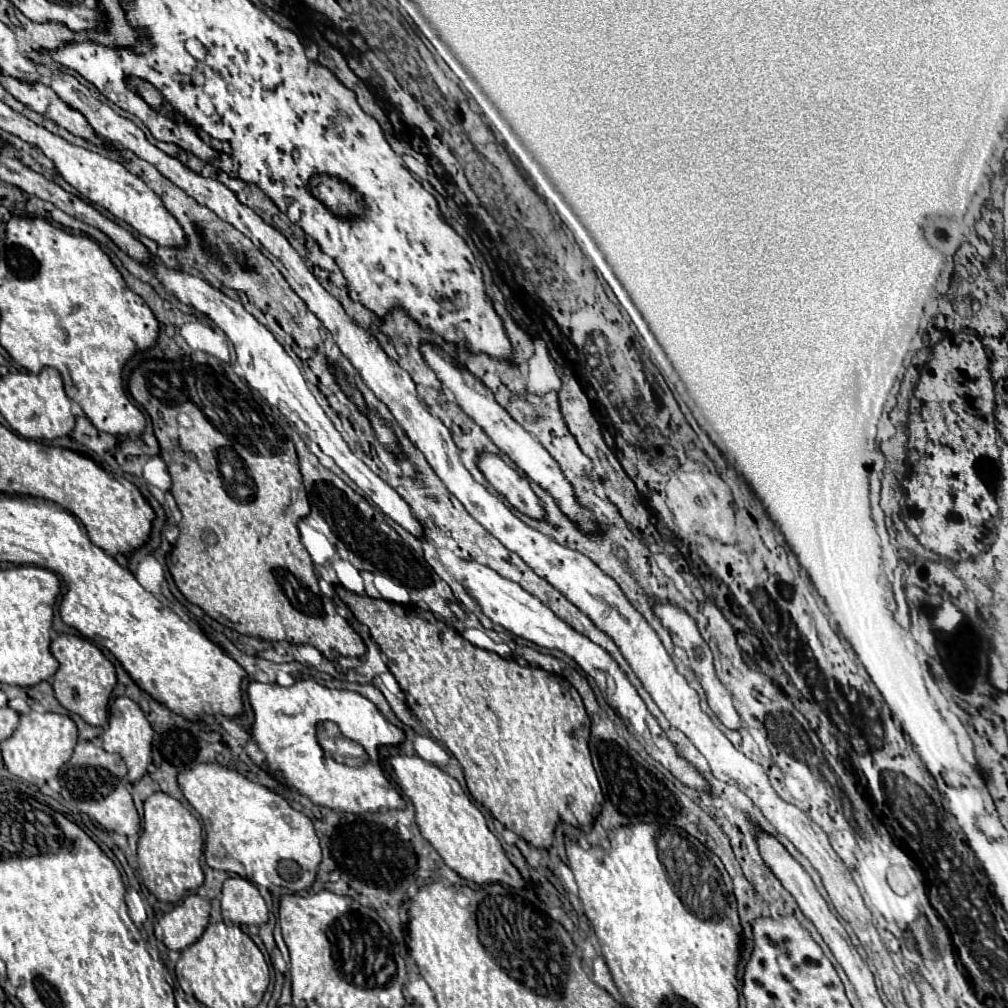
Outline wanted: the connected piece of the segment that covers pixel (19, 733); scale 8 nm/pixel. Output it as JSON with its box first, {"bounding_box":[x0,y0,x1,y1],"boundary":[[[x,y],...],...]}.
{"bounding_box":[1,712,77,786],"boundary":[[[29,712],[19,718],[17,730],[11,738],[1,742],[3,764],[17,778],[43,786],[49,778],[55,778],[59,768],[71,758],[77,744],[77,726],[69,716],[51,714],[51,712]]]}

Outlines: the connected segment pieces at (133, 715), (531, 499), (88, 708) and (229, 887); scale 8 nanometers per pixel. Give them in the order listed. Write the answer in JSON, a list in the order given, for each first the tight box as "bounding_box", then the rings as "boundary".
[{"bounding_box":[101,696,153,782],"boundary":[[[127,696],[115,698],[115,702],[109,708],[109,728],[103,732],[101,742],[107,752],[115,752],[125,760],[127,770],[129,770],[127,772],[129,782],[139,780],[145,774],[147,766],[151,764],[151,740],[153,740],[153,728],[147,722],[143,710]]]},{"bounding_box":[477,452,543,518],"boundary":[[[479,452],[477,456],[477,466],[487,478],[487,482],[501,494],[505,496],[519,512],[531,516],[531,518],[541,518],[543,508],[539,504],[539,498],[535,498],[535,492],[529,486],[529,480],[521,476],[517,470],[509,468],[497,454],[493,452]]]},{"bounding_box":[51,634,117,726],"boundary":[[[61,634],[59,638],[55,638],[51,642],[51,654],[59,662],[59,670],[53,676],[53,690],[59,704],[69,712],[79,714],[87,724],[103,726],[107,722],[109,696],[117,682],[115,666],[95,644],[75,634]]]},{"bounding_box":[221,878,269,924],"boundary":[[[227,878],[221,890],[221,912],[225,920],[233,924],[255,924],[267,922],[269,912],[259,890],[243,878]]]}]

